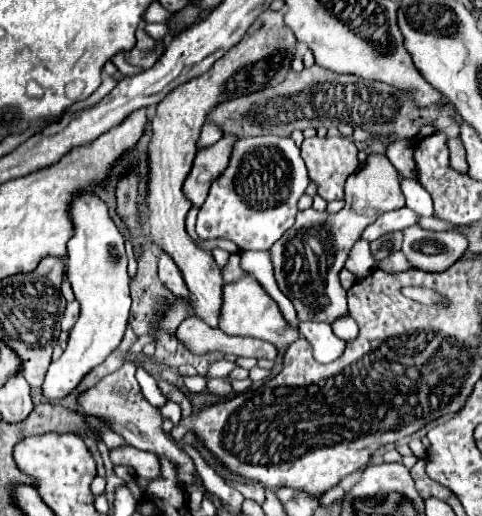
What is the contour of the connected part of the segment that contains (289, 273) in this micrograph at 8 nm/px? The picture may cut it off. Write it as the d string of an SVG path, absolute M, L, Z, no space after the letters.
M369 154L365 164L347 178L345 206L337 214L317 212L313 208L297 214L295 224L279 242L269 248L279 290L295 304L299 320L333 322L347 314L347 292L339 284L339 272L361 232L381 214L405 206L401 192L401 174L385 154Z

